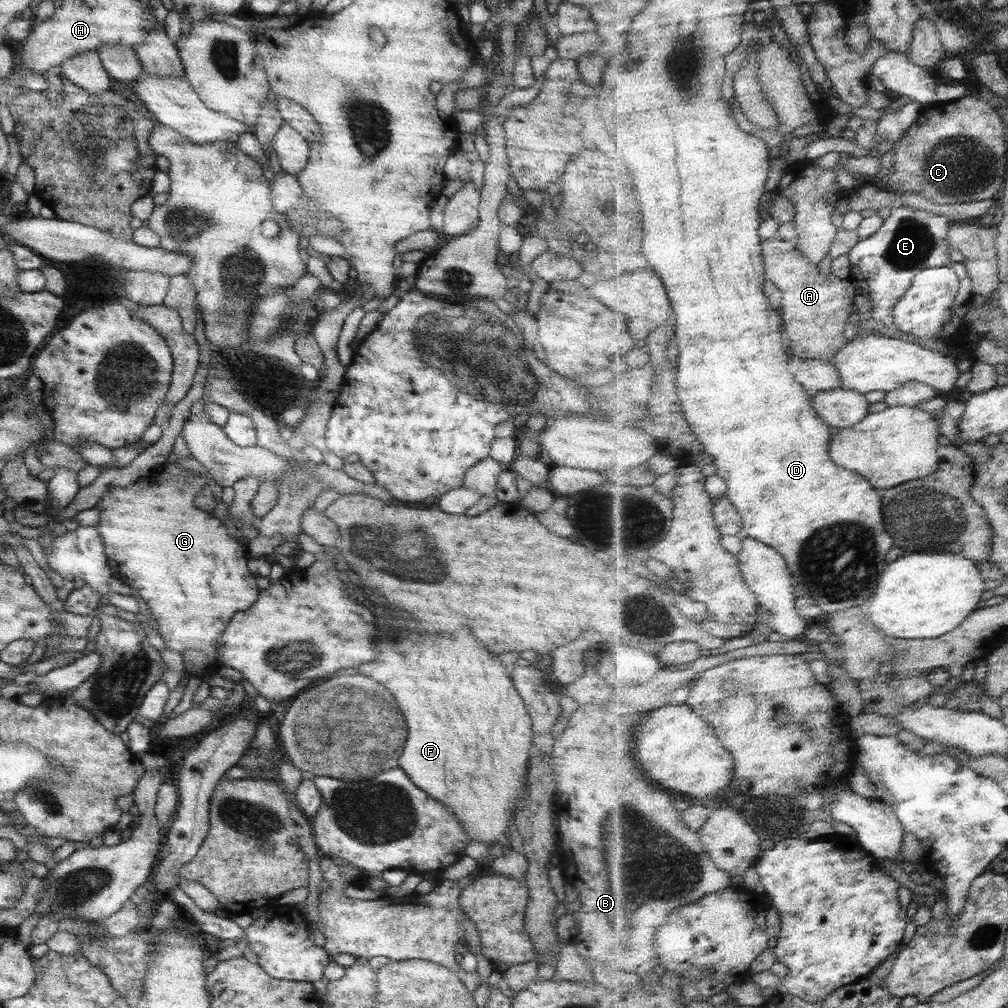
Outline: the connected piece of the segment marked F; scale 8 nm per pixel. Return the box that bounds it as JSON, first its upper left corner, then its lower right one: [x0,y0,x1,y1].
[353,582,531,849]

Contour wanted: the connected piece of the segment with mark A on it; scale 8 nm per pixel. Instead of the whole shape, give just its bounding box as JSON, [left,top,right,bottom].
[762,236,855,362]

